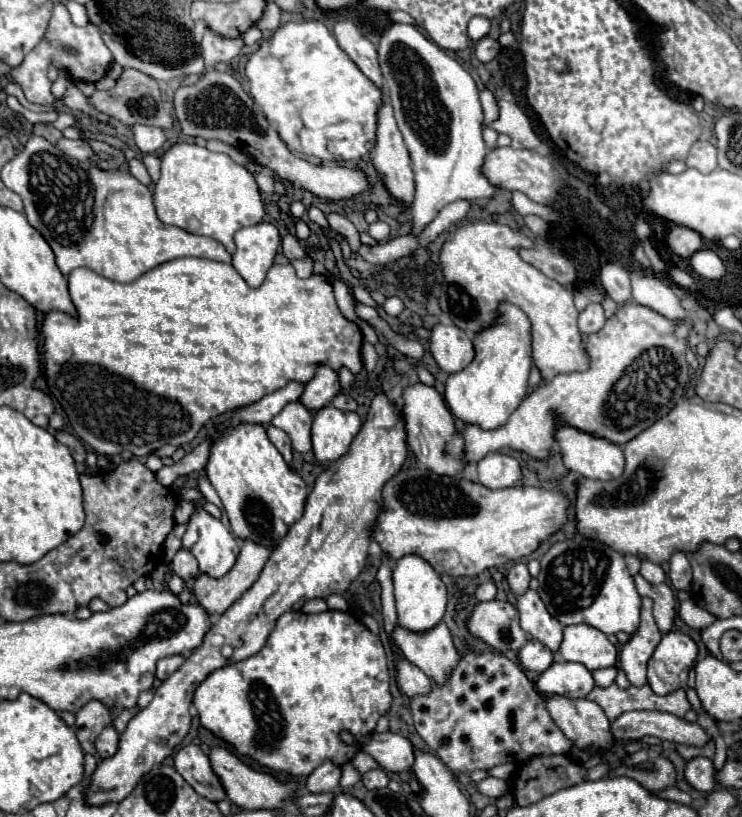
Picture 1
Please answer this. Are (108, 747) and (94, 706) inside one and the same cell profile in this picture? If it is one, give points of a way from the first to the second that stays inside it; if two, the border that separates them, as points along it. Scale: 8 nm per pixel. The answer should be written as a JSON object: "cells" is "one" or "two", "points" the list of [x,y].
{"cells":"two","points":[[97,758],[98,753],[95,749],[95,739],[97,739],[97,737],[101,734],[101,731],[105,729],[105,727],[112,726]]}

